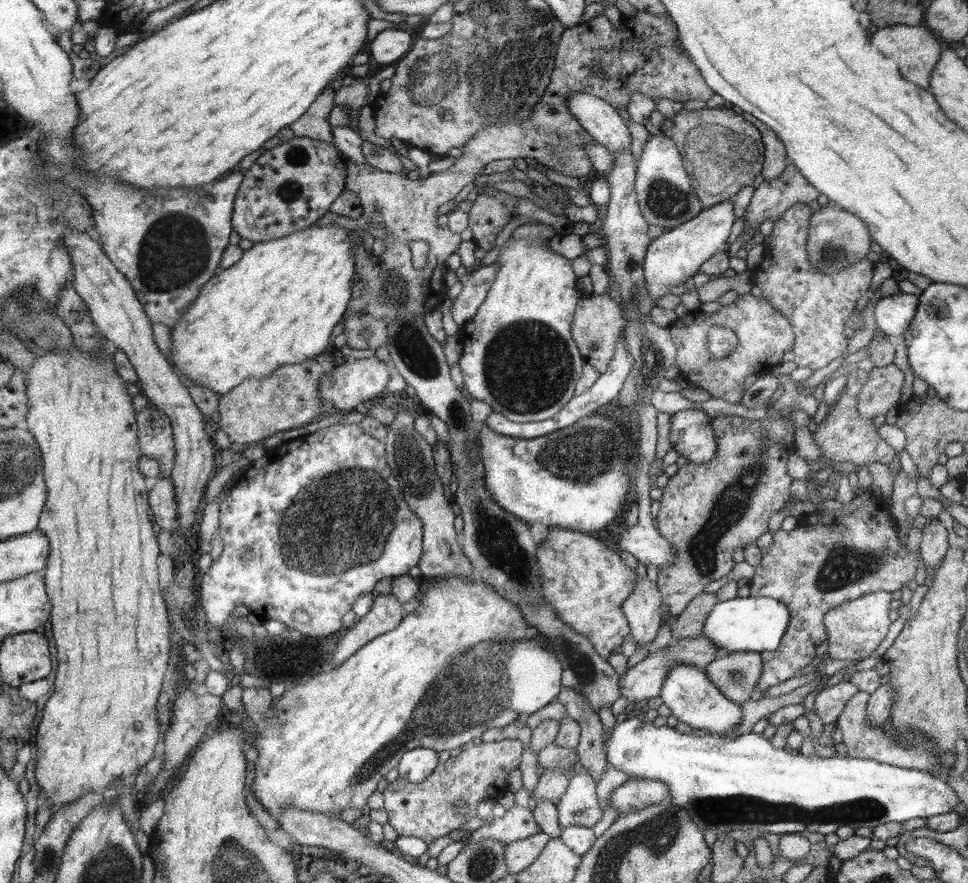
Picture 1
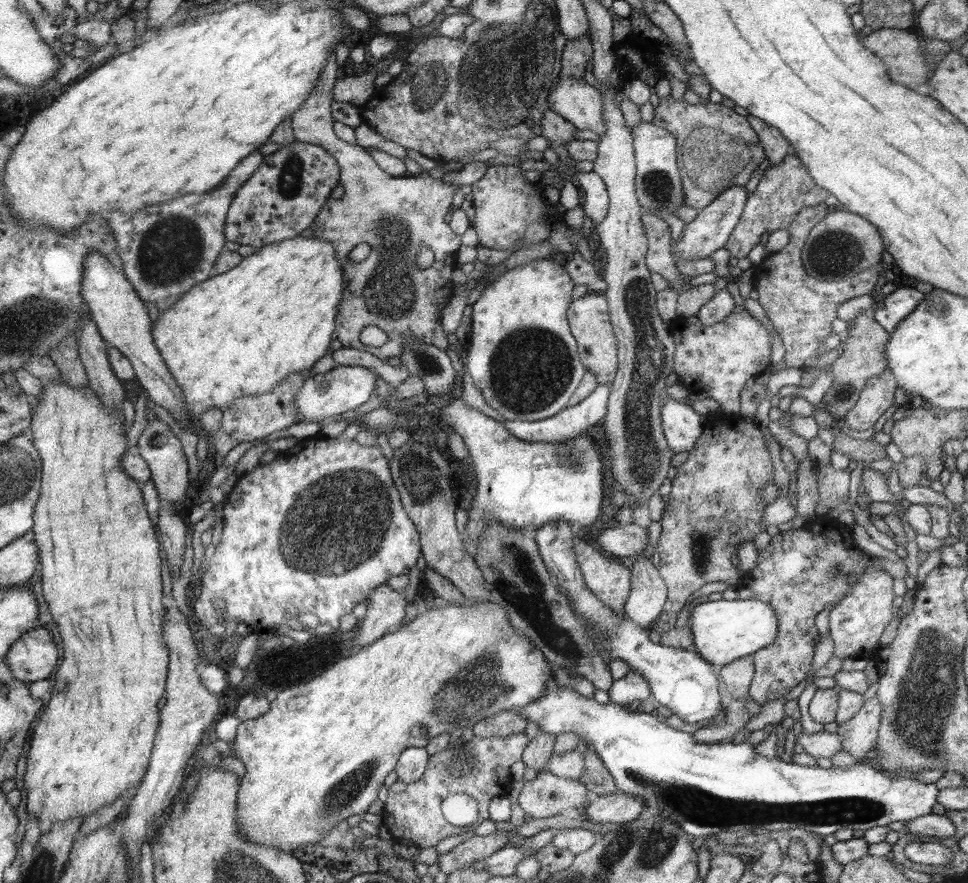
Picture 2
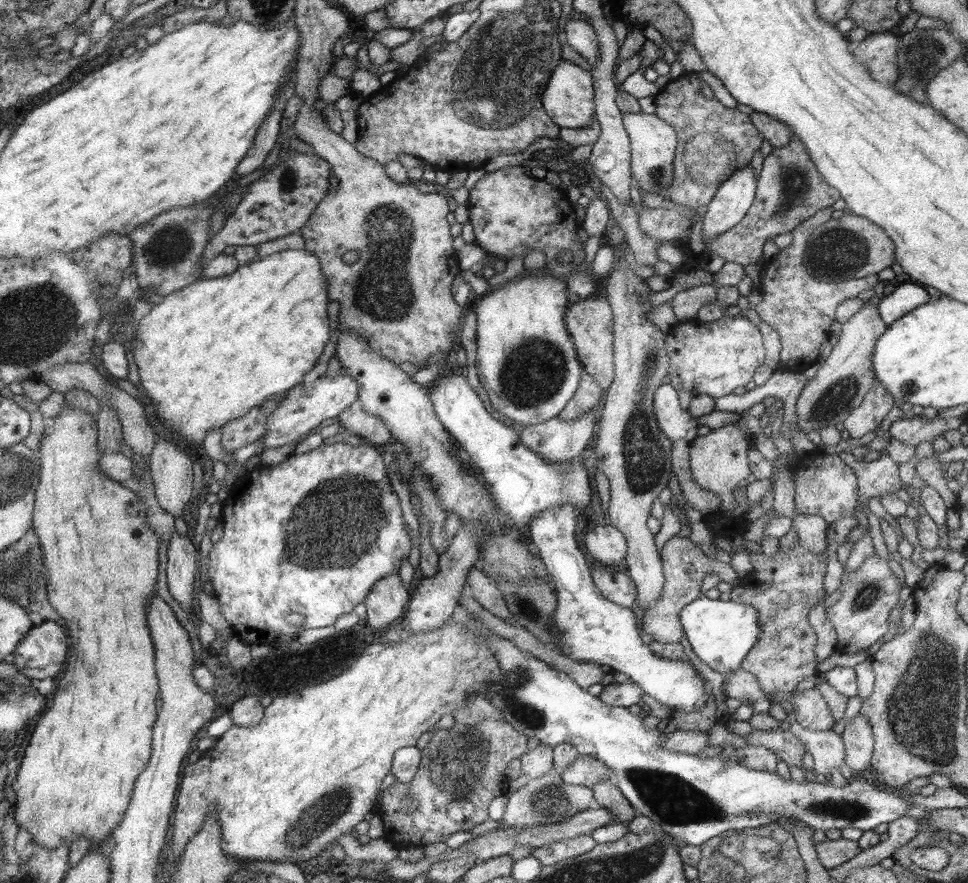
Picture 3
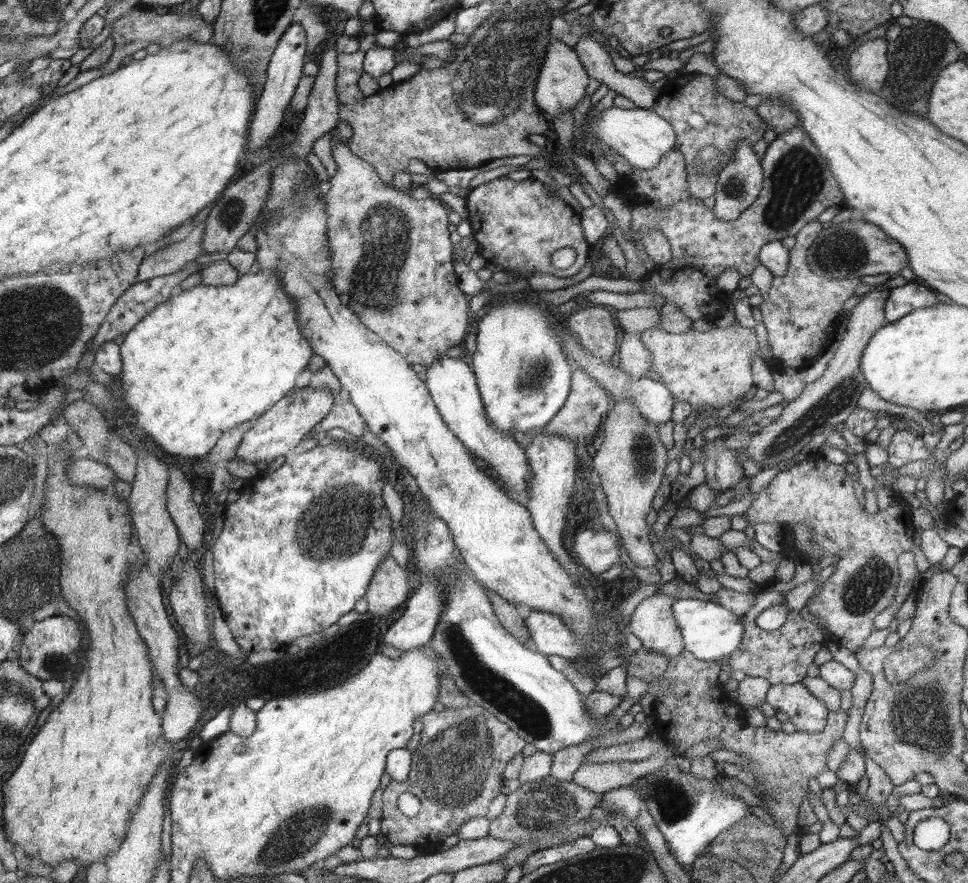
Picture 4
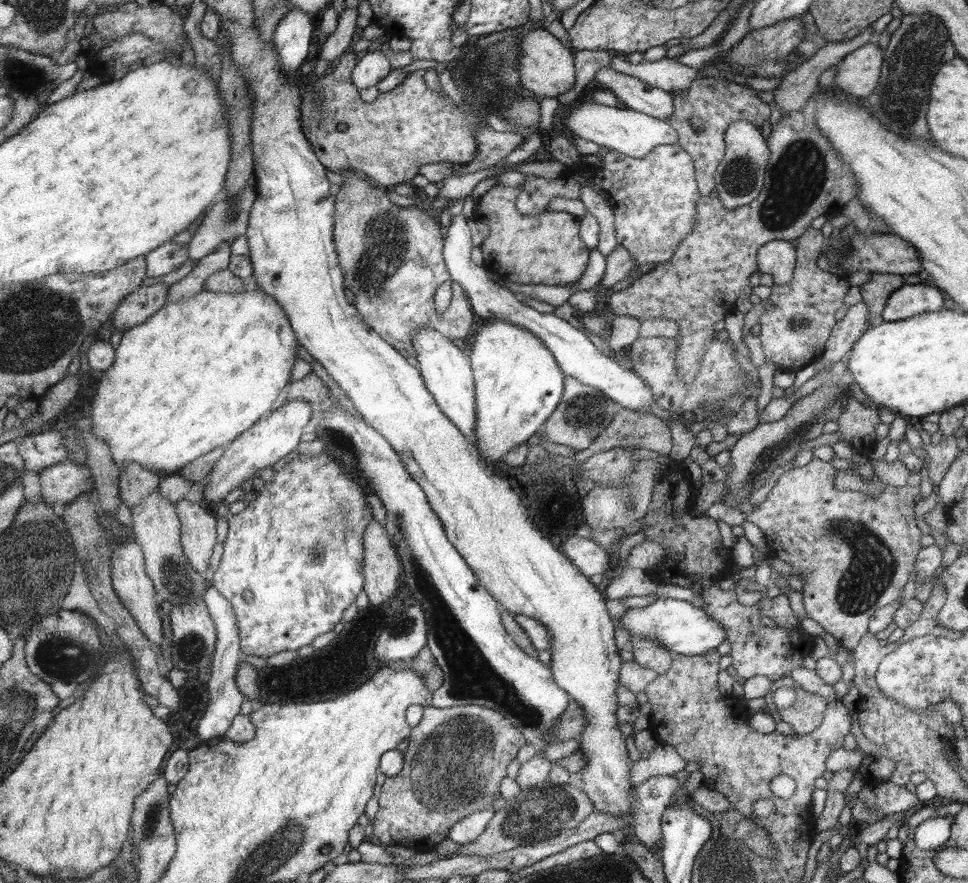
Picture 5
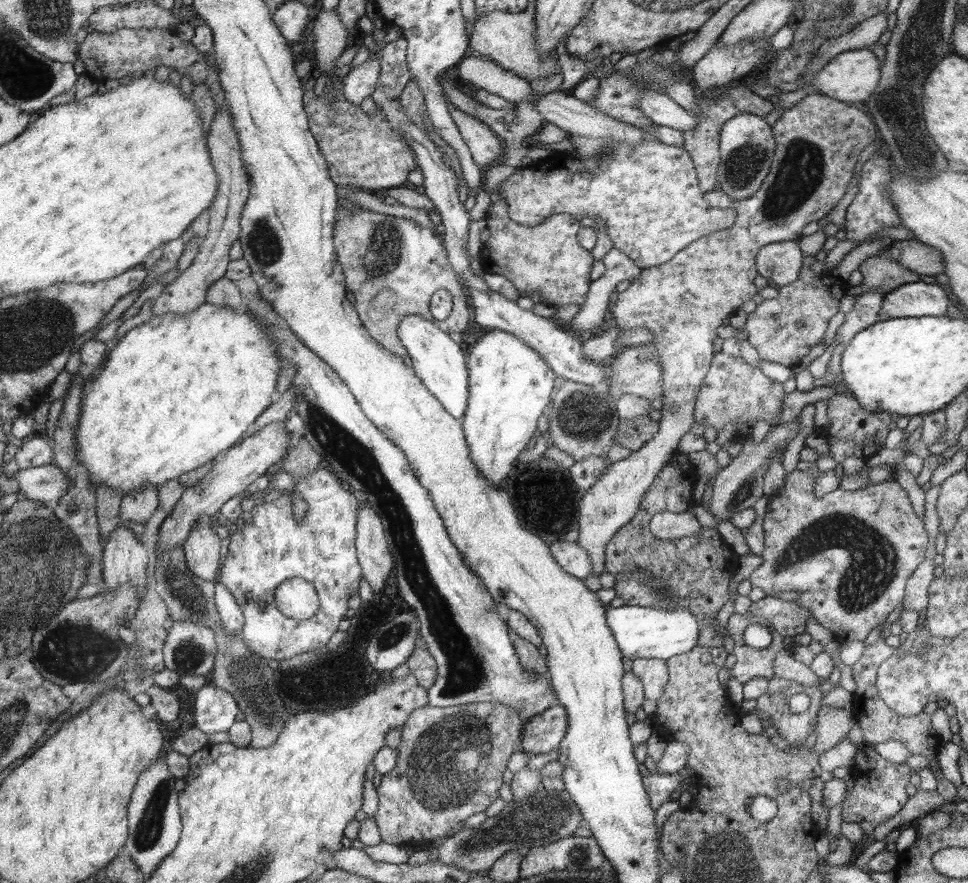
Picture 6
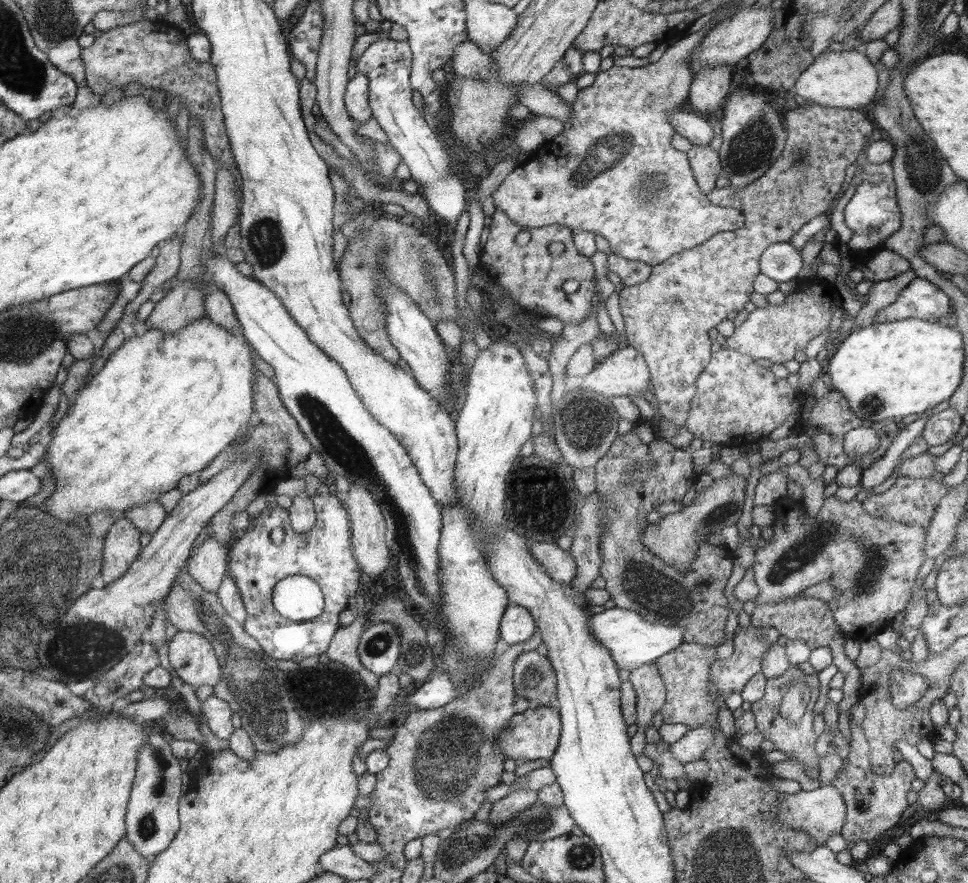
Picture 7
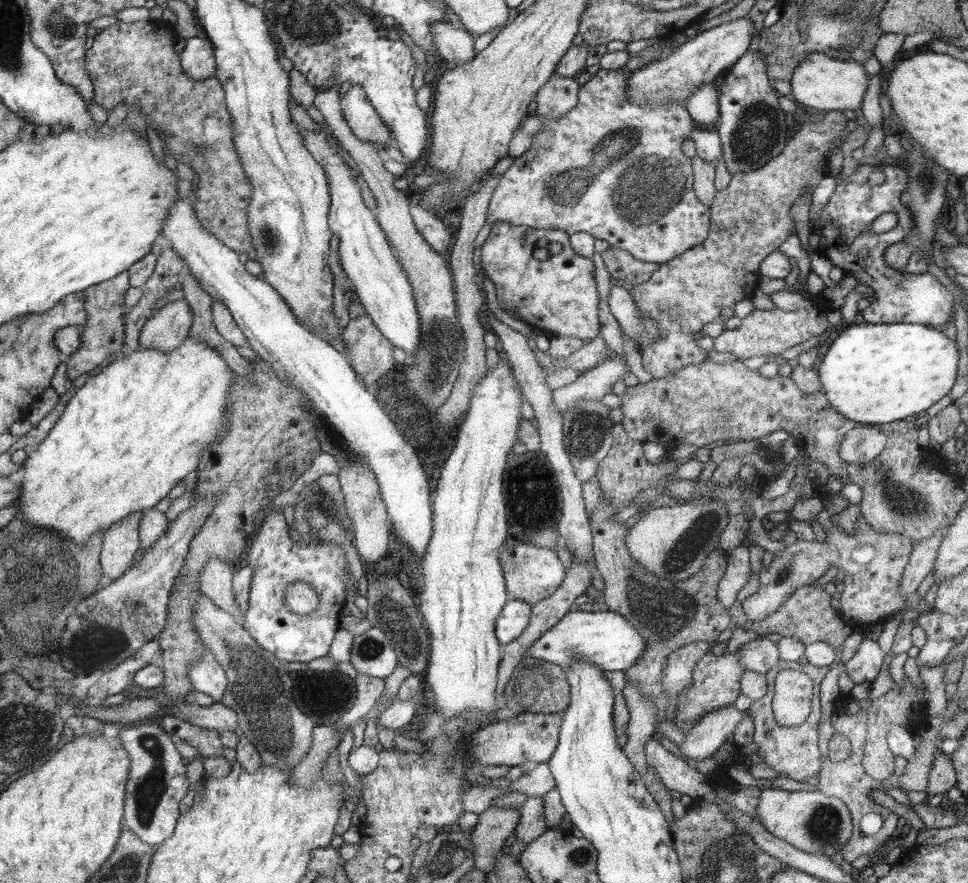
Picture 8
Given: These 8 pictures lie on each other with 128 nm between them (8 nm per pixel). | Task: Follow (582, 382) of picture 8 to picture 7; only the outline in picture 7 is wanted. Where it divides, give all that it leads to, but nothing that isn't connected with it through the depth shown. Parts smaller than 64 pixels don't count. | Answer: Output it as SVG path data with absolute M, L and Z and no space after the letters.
M629 346L607 356L584 379L580 390L592 390L609 399L612 396L642 396L651 384L644 354Z

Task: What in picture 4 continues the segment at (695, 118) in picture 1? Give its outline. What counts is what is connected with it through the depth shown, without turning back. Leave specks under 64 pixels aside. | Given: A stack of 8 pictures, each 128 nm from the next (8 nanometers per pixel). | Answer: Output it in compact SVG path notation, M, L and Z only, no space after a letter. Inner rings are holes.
M679 74L673 79L666 79L659 90L653 111L665 117L678 134L675 149L687 158L688 184L691 186L691 197L708 200L718 190L719 174L724 170L735 152L740 140L748 140L754 145L758 140L768 136L768 124L763 117L746 106L724 99L714 86L714 78L703 74ZM691 114L702 114L706 120L704 128L692 128L688 124Z

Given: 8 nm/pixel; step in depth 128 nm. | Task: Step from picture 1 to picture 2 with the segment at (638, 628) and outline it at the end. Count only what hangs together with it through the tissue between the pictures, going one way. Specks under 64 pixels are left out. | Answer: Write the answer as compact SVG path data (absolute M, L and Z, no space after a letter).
M644 552L633 558L632 576L632 591L627 600L625 616L648 630L666 606L667 584Z

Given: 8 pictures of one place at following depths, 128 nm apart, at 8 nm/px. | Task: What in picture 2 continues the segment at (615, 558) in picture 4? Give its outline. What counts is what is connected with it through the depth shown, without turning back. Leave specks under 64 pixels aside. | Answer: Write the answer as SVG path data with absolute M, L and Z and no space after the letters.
M636 523L621 528L606 528L597 543L610 555L635 558L648 546L648 530Z

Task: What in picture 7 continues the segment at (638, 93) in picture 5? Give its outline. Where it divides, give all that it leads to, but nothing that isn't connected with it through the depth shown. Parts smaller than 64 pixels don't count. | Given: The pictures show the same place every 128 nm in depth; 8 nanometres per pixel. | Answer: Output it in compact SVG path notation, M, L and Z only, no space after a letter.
M689 109L672 111L671 122L677 132L686 137L693 145L710 145L714 139L714 128L704 116L691 112Z

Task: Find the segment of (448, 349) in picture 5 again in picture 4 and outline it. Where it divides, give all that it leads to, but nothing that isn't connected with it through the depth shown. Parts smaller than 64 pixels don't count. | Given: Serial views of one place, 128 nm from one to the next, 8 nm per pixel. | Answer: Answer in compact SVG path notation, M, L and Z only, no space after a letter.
M446 352L440 354L438 360L430 366L422 375L430 389L431 396L434 398L435 404L438 406L439 412L443 416L443 420L451 427L451 432L467 446L468 450L475 452L477 457L482 458L486 464L494 472L496 478L500 480L500 484L504 484L504 488L512 497L516 496L516 500L527 500L528 488L531 488L532 469L528 464L527 453L518 442L514 439L513 434L505 434L497 430L490 417L487 415L487 409L484 408L482 393L479 391L478 378L475 377L475 372L472 372L470 361L462 356L458 359L448 358Z

